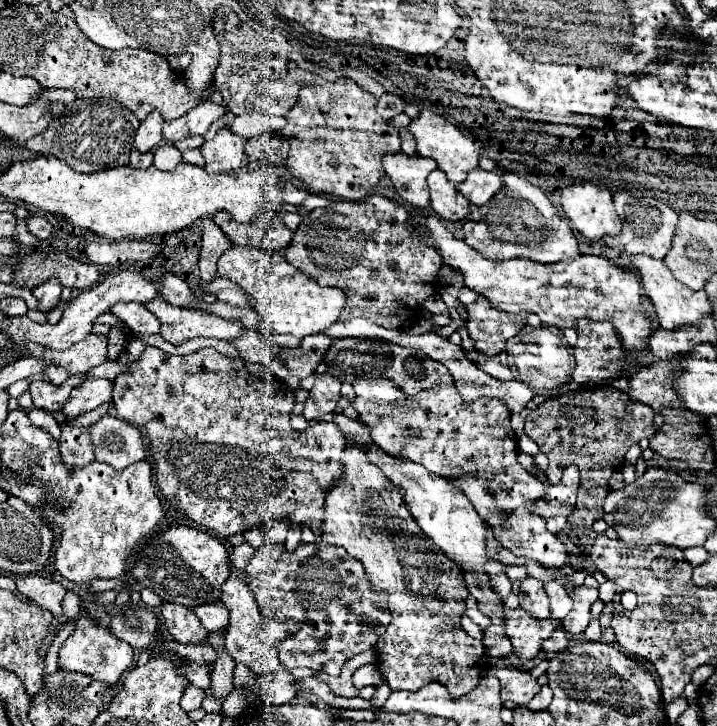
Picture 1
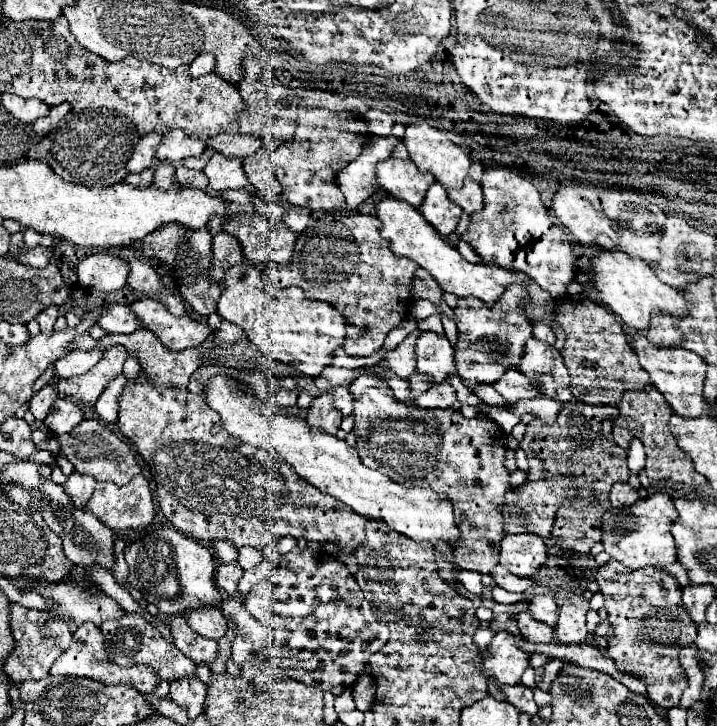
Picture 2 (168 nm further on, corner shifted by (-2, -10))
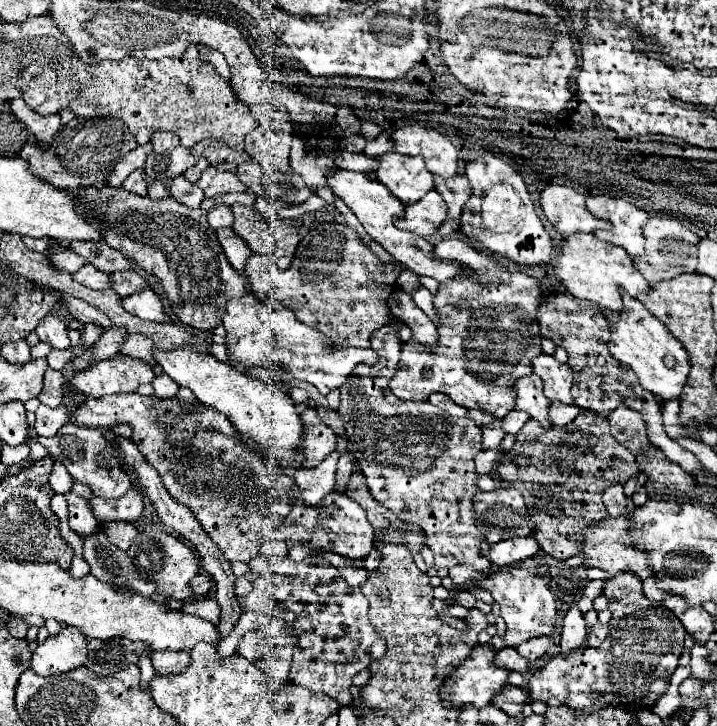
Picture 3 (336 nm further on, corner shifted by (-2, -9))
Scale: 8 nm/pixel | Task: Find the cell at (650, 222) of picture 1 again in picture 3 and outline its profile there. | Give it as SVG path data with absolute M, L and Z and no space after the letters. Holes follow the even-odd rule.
M590 195L586 199L586 207L596 217L614 223L614 229L610 233L602 233L602 239L608 239L614 245L624 247L630 255L646 253L642 227L652 217L648 211L624 201L622 197L610 197L610 195Z

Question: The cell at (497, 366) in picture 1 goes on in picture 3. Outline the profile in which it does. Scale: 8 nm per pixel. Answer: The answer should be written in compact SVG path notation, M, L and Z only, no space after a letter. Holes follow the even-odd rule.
M532 373L532 375L520 377L512 385L512 389L516 393L514 409L526 411L532 419L538 419L542 425L550 427L550 421L548 421L548 405L550 405L550 401L542 393L542 379L536 373Z

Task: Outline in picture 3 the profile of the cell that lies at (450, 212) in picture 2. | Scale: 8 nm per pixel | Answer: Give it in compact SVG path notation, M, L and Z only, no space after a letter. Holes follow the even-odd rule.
M430 191L420 201L406 205L404 219L400 219L396 227L414 231L422 237L430 237L438 233L444 221L446 221L446 203L442 201L438 191Z

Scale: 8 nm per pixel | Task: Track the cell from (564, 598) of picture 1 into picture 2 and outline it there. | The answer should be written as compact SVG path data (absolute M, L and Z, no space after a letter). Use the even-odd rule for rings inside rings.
M532 596L528 600L526 612L534 620L546 622L548 626L554 626L558 622L558 606L556 606L556 602L554 602L552 596Z

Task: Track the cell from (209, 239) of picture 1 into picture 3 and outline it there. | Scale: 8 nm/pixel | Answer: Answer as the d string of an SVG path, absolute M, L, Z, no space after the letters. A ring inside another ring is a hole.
M218 229L216 231L216 237L228 257L228 263L238 271L238 273L244 273L244 267L246 267L246 261L250 257L250 247L232 231L232 229Z

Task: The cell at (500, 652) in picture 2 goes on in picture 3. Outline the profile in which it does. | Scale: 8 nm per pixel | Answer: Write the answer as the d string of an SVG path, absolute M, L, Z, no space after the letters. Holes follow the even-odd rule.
M476 645L472 649L472 653L468 655L468 659L452 673L446 677L444 687L442 687L442 699L446 705L464 705L464 703L472 703L474 707L482 707L490 703L490 697L494 697L494 693L502 691L502 685L506 685L510 671L504 667L498 667L494 663L496 657L496 649L492 645Z

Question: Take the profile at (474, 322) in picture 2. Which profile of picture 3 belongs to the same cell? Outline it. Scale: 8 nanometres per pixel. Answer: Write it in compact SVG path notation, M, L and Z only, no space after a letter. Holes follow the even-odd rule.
M444 239L434 245L434 251L440 257L472 267L476 277L470 279L476 281L462 279L440 285L434 295L434 305L442 317L436 325L440 335L438 353L428 357L426 349L414 339L404 343L390 389L404 401L426 401L430 393L440 391L466 409L482 409L496 417L504 417L514 407L514 393L510 387L522 373L530 373L516 365L530 365L532 357L542 353L536 319L538 305L542 303L542 289L532 275L520 269L500 267L486 257L484 251L470 247L460 239Z

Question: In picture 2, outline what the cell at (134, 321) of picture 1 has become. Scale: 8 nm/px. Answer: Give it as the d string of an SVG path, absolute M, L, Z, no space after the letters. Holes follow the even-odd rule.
M108 304L104 312L96 318L96 324L108 334L130 334L142 328L142 322L134 318L130 306L122 306L122 304Z

